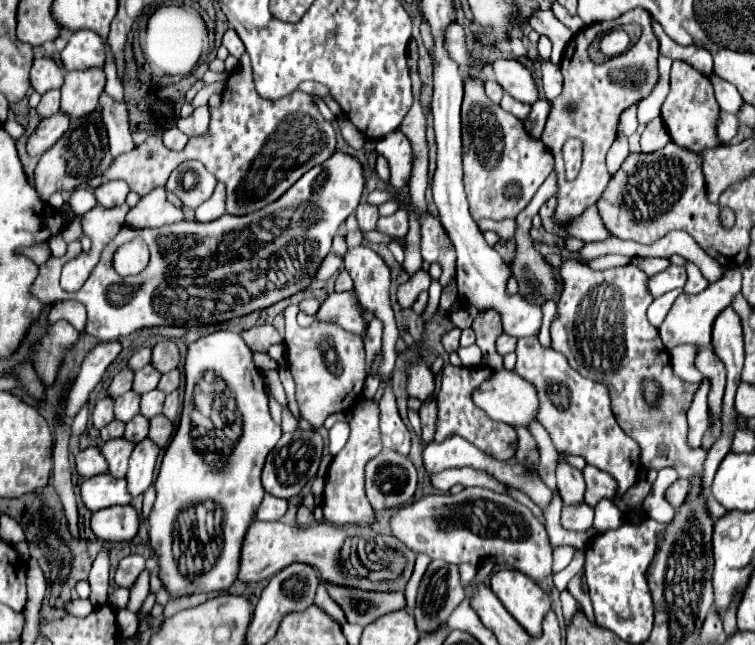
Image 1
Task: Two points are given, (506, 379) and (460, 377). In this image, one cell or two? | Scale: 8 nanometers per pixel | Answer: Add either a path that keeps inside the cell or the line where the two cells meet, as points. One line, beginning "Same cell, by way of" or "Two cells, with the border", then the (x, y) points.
Two cells, with the border (493, 371), (492, 377), (489, 377), (489, 380), (486, 380), (473, 393), (474, 402), (492, 420), (512, 426)

